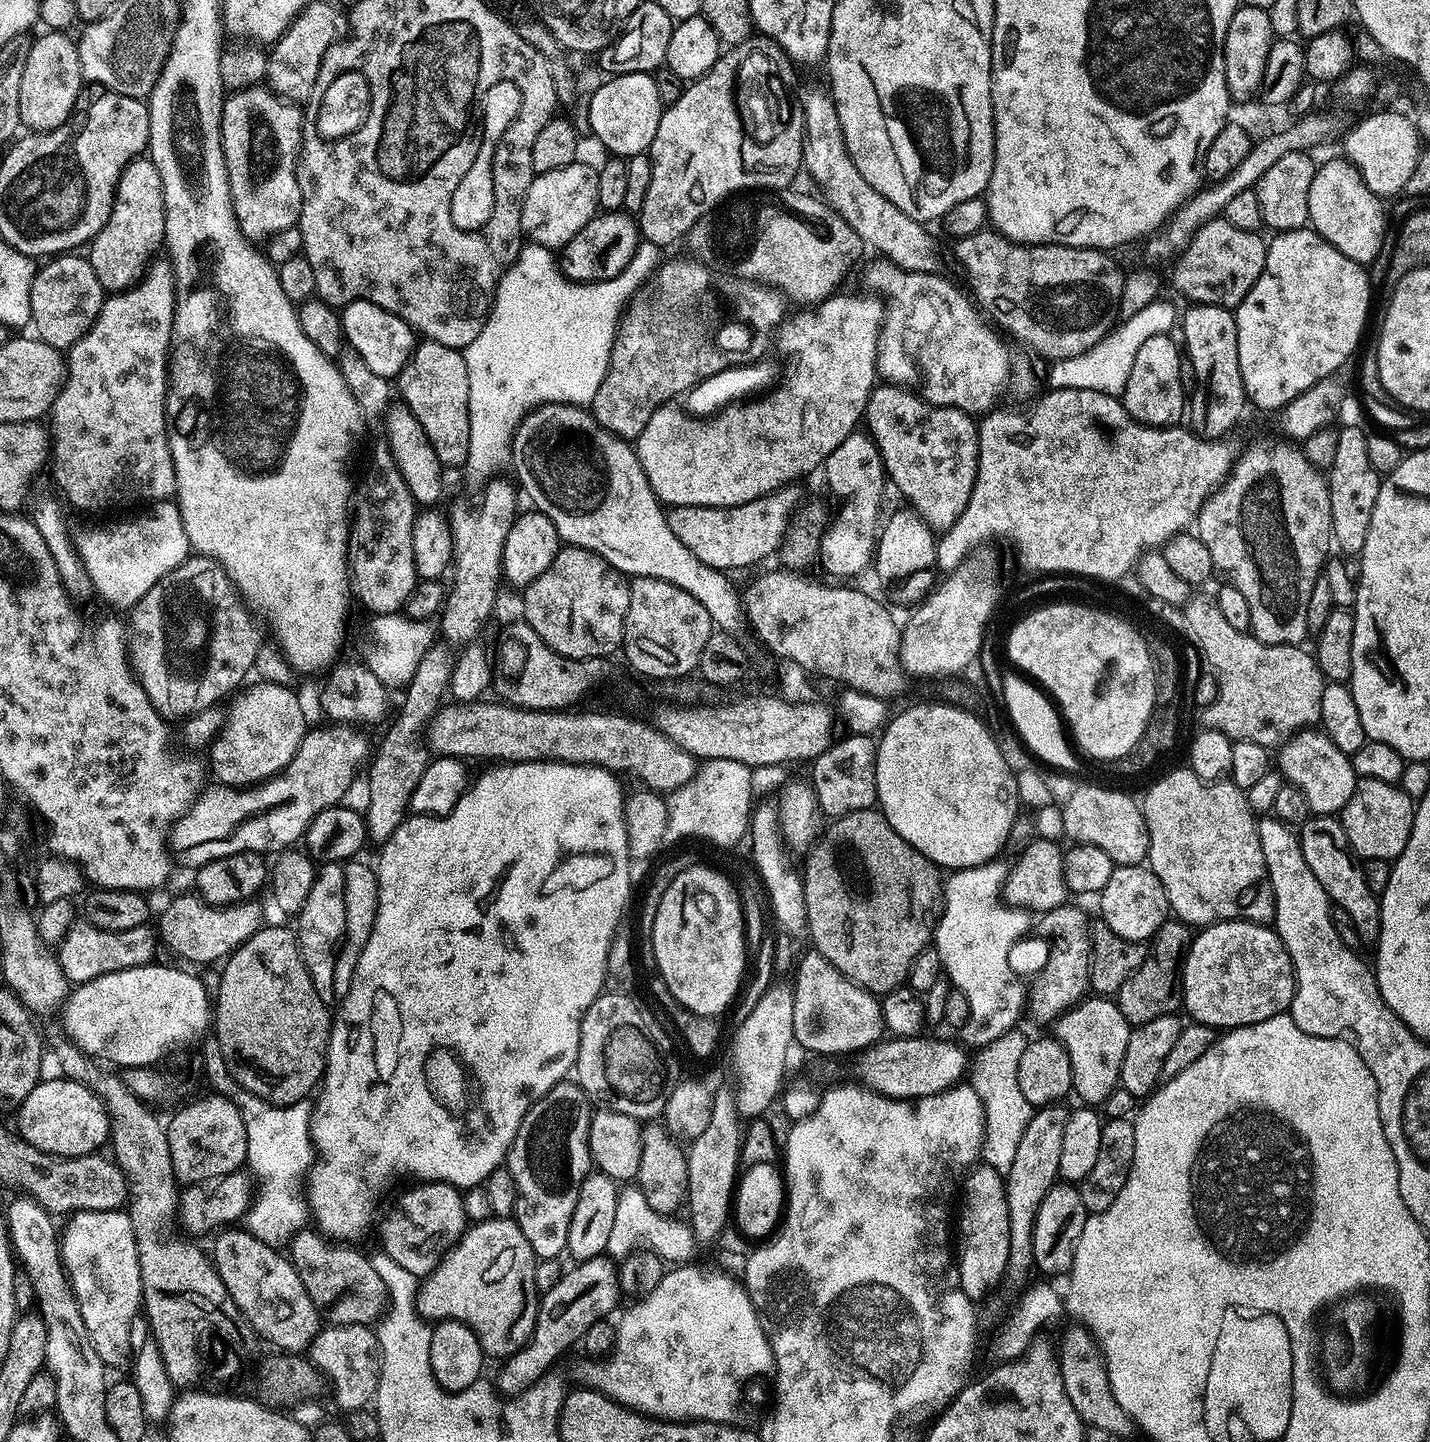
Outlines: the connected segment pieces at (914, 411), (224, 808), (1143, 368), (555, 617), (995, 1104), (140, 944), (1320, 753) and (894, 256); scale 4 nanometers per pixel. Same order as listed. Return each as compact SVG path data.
M884 382L873 387L868 395L866 413L867 431L883 460L885 473L896 483L896 488L909 500L911 511L922 518L922 522L933 533L943 534L966 510L970 502L970 490L974 490L974 478L978 470L978 424L969 413L957 408L944 408L941 404L930 404L923 396L904 386Z
M330 726L334 728L316 728L305 731L304 740L298 746L298 750L294 754L294 758L289 762L288 767L283 772L269 776L267 780L255 786L215 786L216 788L208 788L199 793L196 799L192 801L187 812L180 817L186 828L182 828L184 832L190 832L190 846L184 846L182 856L190 856L192 846L214 846L214 844L224 844L226 840L230 840L238 830L244 828L242 816L250 814L256 808L264 808L270 806L274 802L280 804L288 804L290 798L302 798L298 800L298 804L306 804L308 806L308 817L314 819L323 808L330 808L341 803L340 800L348 792L348 787L352 784L352 775L356 772L356 767L360 763L363 765L369 759L370 748L368 752L368 740L357 729L352 726Z
M1171 335L1146 338L1146 343L1139 348L1134 357L1134 366L1130 370L1130 378L1126 381L1126 390L1122 403L1128 415L1140 424L1148 424L1151 428L1167 428L1181 423L1180 415L1186 412L1186 385L1178 375L1178 364L1182 357L1181 349L1172 341Z
M571 546L561 547L559 554L554 558L554 562L550 562L550 566L546 566L546 570L542 574L538 574L538 578L534 578L534 582L530 582L523 589L524 592L524 616L523 623L535 630L538 638L542 638L542 642L546 642L558 654L562 654L571 660L595 660L597 658L608 658L611 652L619 653L624 643L624 623L626 622L626 610L630 606L630 580L623 572L620 572L614 566L610 566L610 562L606 562L598 554L594 554L585 548L573 548Z
M1013 1030L994 1038L985 1048L979 1049L970 1060L970 1088L978 1094L984 1107L982 1160L1001 1174L1008 1173L1014 1163L1018 1142L1034 1111L1033 1104L1026 1102L1026 1097L1018 1087L1018 1058L1022 1058L1025 1043L1026 1036L1023 1036L1020 1030Z
M74 922L60 939L58 959L62 974L69 985L75 986L90 982L94 978L102 978L106 974L114 974L118 970L141 968L143 964L153 963L157 959L156 944L158 948L157 929L148 924L134 926L134 930L111 932L87 922Z
M1297 731L1284 741L1279 752L1278 771L1291 787L1299 790L1306 798L1309 813L1322 816L1339 814L1346 802L1350 802L1350 794L1354 794L1358 777L1352 768L1350 757L1338 750L1338 746L1334 746L1334 742L1330 742L1323 731Z
M808 88L798 96L798 107L804 125L804 163L803 171L820 187L819 195L825 204L836 212L858 234L858 238L869 249L881 252L895 267L906 272L935 273L940 264L940 252L932 241L921 221L910 218L894 206L862 174L846 150L842 126L838 122L836 103L832 101L831 91L824 88Z

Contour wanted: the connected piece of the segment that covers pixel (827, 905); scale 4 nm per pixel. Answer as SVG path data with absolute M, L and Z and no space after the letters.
M875 807L860 809L857 812L847 813L844 816L837 816L831 821L828 829L826 827L819 833L818 839L812 844L806 858L808 861L802 868L802 879L804 882L804 918L806 921L807 935L812 935L811 947L826 958L826 962L834 965L843 976L852 980L859 988L865 988L867 992L873 994L883 994L892 992L895 988L901 987L907 981L910 970L914 966L914 958L926 947L933 943L936 922L940 918L942 905L944 903L944 884L942 883L941 869L932 861L920 853L906 838L902 838L890 826L890 822L885 818L883 812Z

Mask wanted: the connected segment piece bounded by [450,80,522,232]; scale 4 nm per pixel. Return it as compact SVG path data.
M499 80L494 82L484 91L483 96L478 101L478 116L482 121L482 131L478 136L478 147L476 157L470 165L470 170L466 170L462 182L454 190L454 198L450 198L450 218L454 226L463 232L477 232L490 218L494 210L494 174L492 173L492 159L494 150L506 134L506 129L514 118L518 118L518 110L522 110L522 94L518 86L509 80Z

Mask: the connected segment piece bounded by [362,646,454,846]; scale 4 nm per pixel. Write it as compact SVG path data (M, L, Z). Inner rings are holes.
M434 646L424 655L423 662L403 693L404 701L400 704L400 713L397 714L392 729L385 734L380 749L377 752L375 749L367 765L368 809L363 809L362 815L367 839L371 843L373 840L376 846L383 846L390 834L394 834L394 830L398 830L398 826L409 815L414 786L418 786L430 763L429 749L420 745L420 736L441 707L440 695L449 691L453 661L453 653L448 653L440 646ZM416 732L420 732L420 736Z

